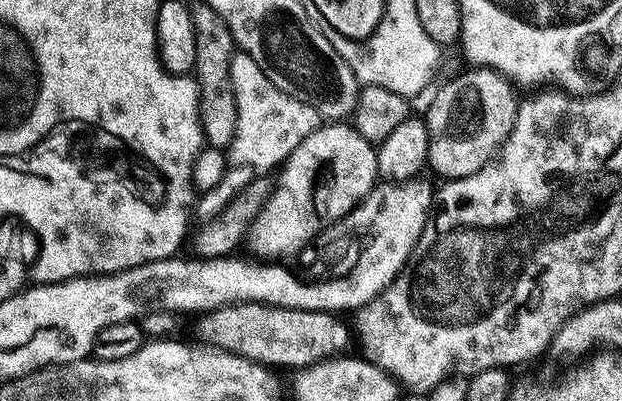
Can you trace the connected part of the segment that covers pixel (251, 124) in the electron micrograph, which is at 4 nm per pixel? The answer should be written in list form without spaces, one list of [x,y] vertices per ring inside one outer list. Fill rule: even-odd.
[[[235,49],[230,71],[238,119],[236,136],[228,148],[228,162],[238,171],[235,174],[234,171],[227,172],[220,184],[216,184],[216,188],[205,191],[197,199],[197,213],[202,213],[206,220],[221,214],[252,178],[269,175],[275,168],[281,167],[286,157],[294,151],[294,143],[312,136],[320,124],[318,111],[313,106],[288,96],[288,92],[280,92],[280,88],[276,88],[276,84],[272,84],[272,80],[260,72],[260,64],[256,64],[256,60],[252,60],[252,56],[242,50]]]

